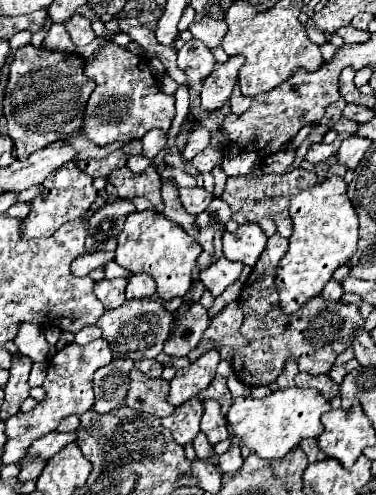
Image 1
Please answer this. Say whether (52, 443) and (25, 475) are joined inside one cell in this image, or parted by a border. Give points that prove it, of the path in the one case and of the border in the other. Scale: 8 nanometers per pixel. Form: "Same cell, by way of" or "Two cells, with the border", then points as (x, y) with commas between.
Two cells, with the border (21, 468), (23, 468), (24, 465), (29, 464), (29, 462), (33, 460), (40, 460), (45, 462)

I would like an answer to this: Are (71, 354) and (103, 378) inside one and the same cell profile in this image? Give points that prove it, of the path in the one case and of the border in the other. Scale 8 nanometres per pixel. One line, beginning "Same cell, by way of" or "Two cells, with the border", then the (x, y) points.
Two cells, with the border (93, 409), (95, 403), (93, 392), (94, 373), (100, 367), (108, 365), (113, 358)

